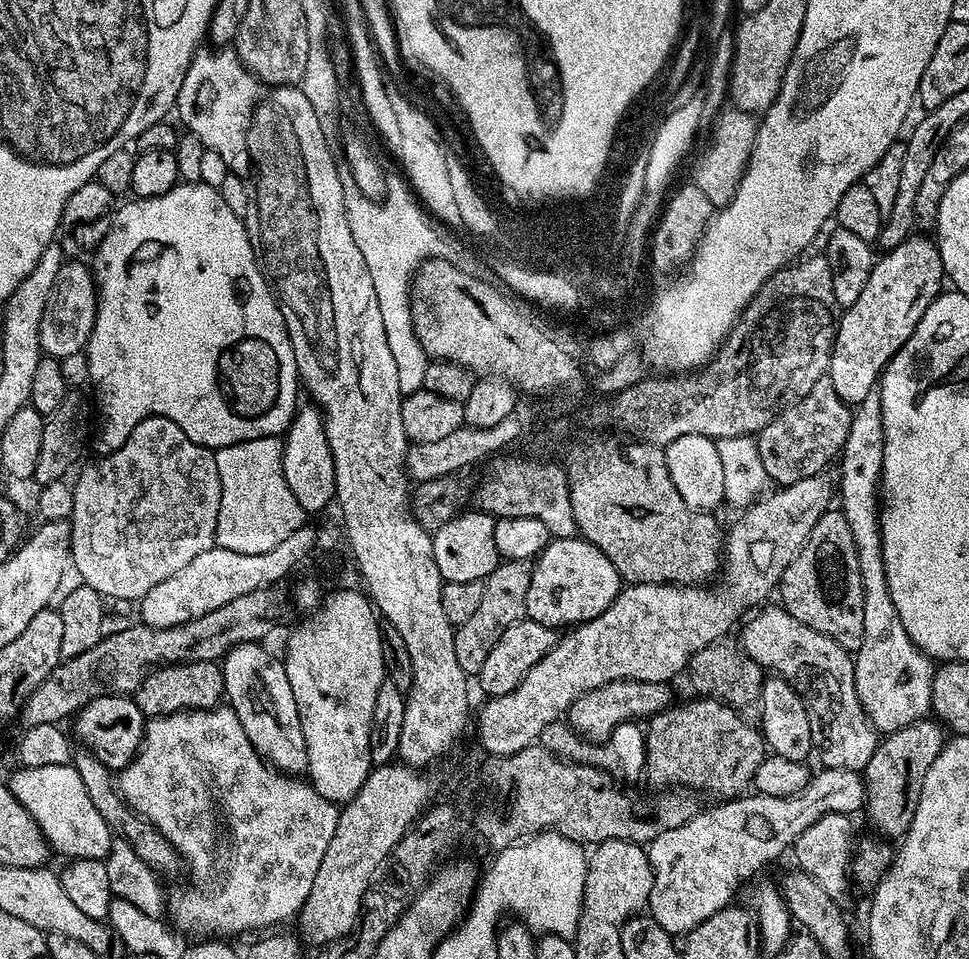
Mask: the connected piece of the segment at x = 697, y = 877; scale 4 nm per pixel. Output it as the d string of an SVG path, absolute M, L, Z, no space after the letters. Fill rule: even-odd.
M821 767L820 773L809 779L807 786L795 796L762 796L759 794L741 794L735 798L716 802L713 808L705 807L690 822L658 834L647 845L648 861L652 867L652 889L648 899L647 915L662 926L662 930L673 934L687 934L694 931L706 918L718 914L733 903L732 895L740 888L747 876L752 876L763 864L776 860L784 851L795 845L796 839L818 818L833 812L851 817L865 807L864 778L861 773L845 768Z

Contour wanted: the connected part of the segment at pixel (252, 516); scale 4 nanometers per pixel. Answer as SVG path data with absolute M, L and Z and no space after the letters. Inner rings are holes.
M280 436L254 438L234 446L215 449L218 478L222 482L222 502L218 510L215 547L238 551L239 554L260 555L273 551L278 542L290 538L294 530L306 524L304 507L294 498L284 477L284 442Z

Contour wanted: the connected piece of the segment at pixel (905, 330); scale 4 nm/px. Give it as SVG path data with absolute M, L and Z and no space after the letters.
M913 234L898 246L887 249L883 253L884 257L881 260L879 257L873 263L870 278L866 278L866 286L862 294L858 294L858 302L843 309L839 317L826 376L832 381L838 398L842 398L849 406L861 404L866 394L870 394L879 385L884 367L892 361L894 354L906 343L910 334L914 334L914 326L918 326L930 302L934 302L945 287L944 267L935 239L923 240L919 235Z

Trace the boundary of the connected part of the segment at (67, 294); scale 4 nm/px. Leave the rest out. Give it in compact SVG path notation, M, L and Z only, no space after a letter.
M72 258L58 270L46 310L40 323L40 351L45 357L52 357L59 362L71 355L83 353L88 346L88 339L94 330L96 321L96 302L98 289L91 267L88 268L79 259Z

